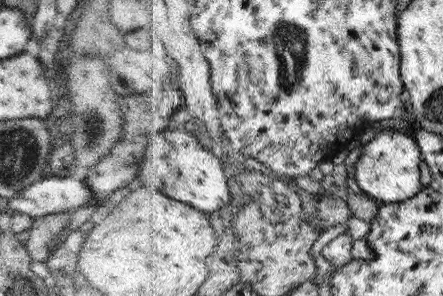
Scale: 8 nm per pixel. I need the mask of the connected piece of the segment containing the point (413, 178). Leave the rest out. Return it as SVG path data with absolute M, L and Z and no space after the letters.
M403 130L381 131L376 139L365 146L362 156L356 163L356 179L362 192L375 198L382 204L396 204L415 198L420 193L420 161L422 152L414 136L408 136Z

